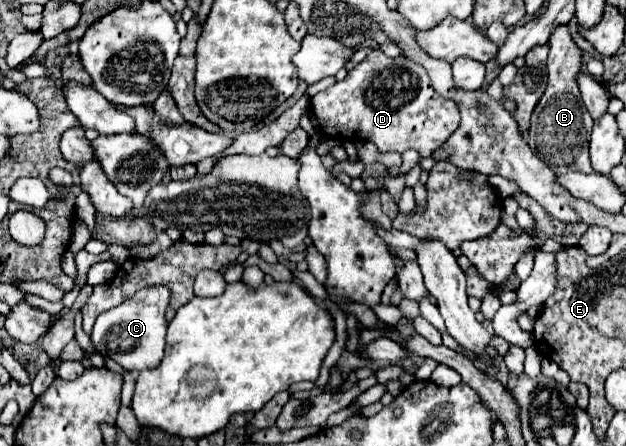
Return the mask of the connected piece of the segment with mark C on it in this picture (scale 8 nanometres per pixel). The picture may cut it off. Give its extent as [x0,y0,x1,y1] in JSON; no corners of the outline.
[91,286,169,372]

